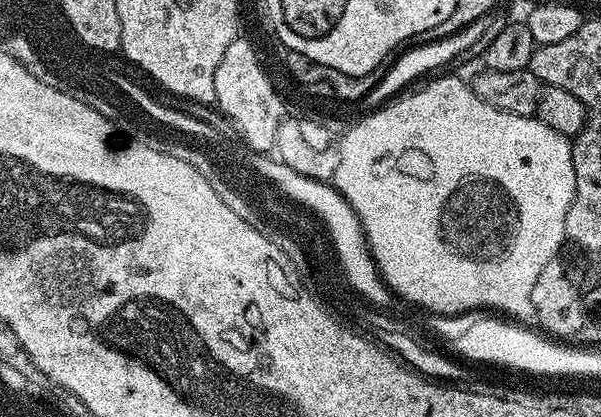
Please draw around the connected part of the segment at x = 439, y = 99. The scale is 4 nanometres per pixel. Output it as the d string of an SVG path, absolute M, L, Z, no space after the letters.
M447 73L430 78L430 83L419 91L410 90L377 110L362 114L362 119L349 132L346 130L340 136L342 169L335 169L337 183L341 187L338 193L349 202L356 213L365 232L369 252L386 287L406 304L414 303L413 307L417 309L426 307L423 308L426 312L438 315L477 313L480 312L480 307L490 307L489 311L493 313L506 311L505 315L509 317L529 315L529 302L533 300L535 281L539 281L541 267L555 254L555 249L563 245L567 209L571 209L571 201L575 197L573 144L541 119L532 115L501 111L495 105L480 99L466 80L464 83L457 75L445 74Z

